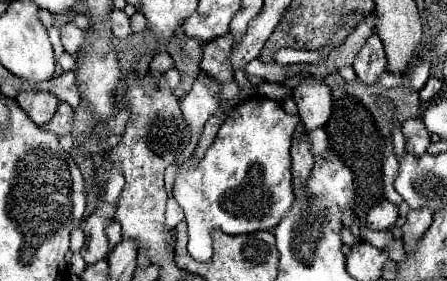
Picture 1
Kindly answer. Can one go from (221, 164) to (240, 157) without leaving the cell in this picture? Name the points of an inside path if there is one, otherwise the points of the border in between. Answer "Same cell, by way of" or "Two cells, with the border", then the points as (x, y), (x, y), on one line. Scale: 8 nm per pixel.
Same cell, by way of (235, 163)

